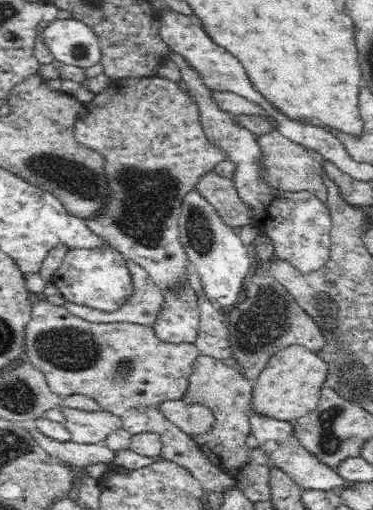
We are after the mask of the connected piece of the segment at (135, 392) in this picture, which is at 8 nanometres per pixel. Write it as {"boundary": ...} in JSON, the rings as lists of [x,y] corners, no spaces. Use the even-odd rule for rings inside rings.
{"boundary":[[[36,301],[27,328],[25,343],[25,361],[36,367],[45,375],[49,390],[57,395],[82,395],[92,397],[98,406],[120,417],[122,427],[132,435],[144,432],[160,434],[162,442],[161,456],[188,469],[192,476],[200,480],[203,488],[210,493],[222,493],[236,487],[236,478],[220,471],[204,454],[204,450],[184,433],[178,426],[166,419],[159,407],[170,400],[182,400],[189,387],[190,375],[194,363],[201,353],[194,344],[166,344],[160,340],[153,328],[140,324],[110,323],[94,324],[72,315],[63,305],[54,305],[50,301]]]}

